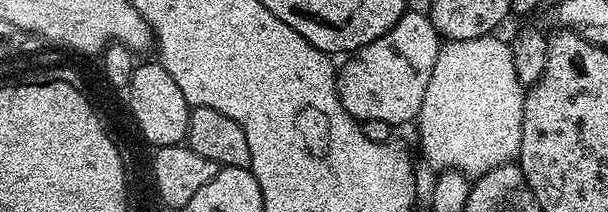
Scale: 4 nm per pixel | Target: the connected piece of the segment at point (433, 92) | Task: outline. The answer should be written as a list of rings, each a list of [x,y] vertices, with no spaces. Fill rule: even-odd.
[[[487,35],[442,43],[421,112],[415,118],[420,155],[439,172],[459,170],[469,178],[510,165],[520,152],[526,91],[514,69],[508,41]]]

